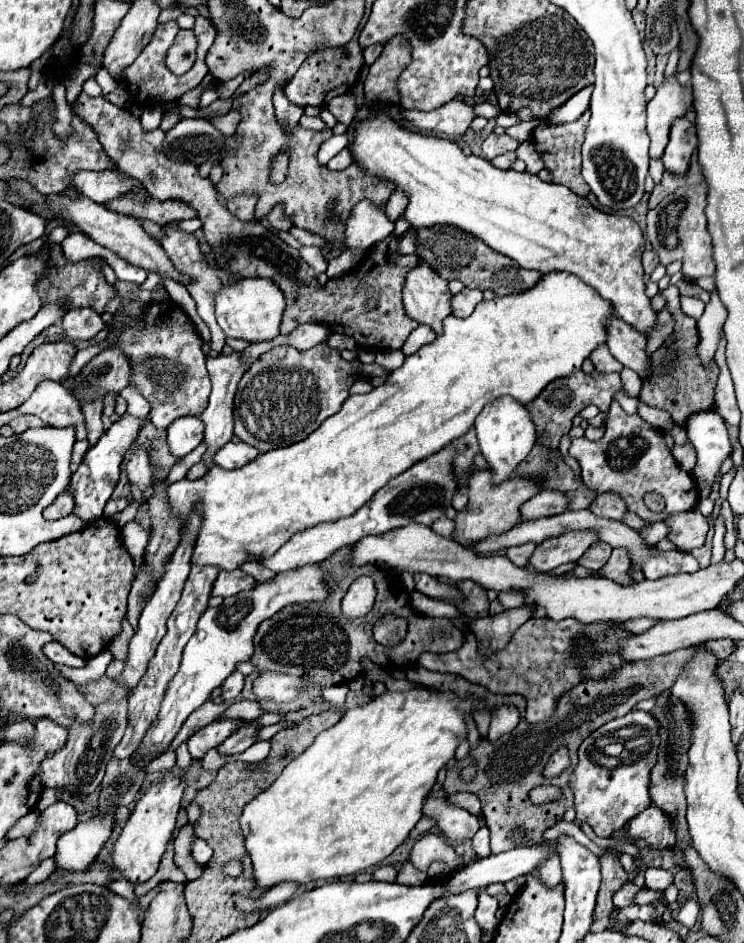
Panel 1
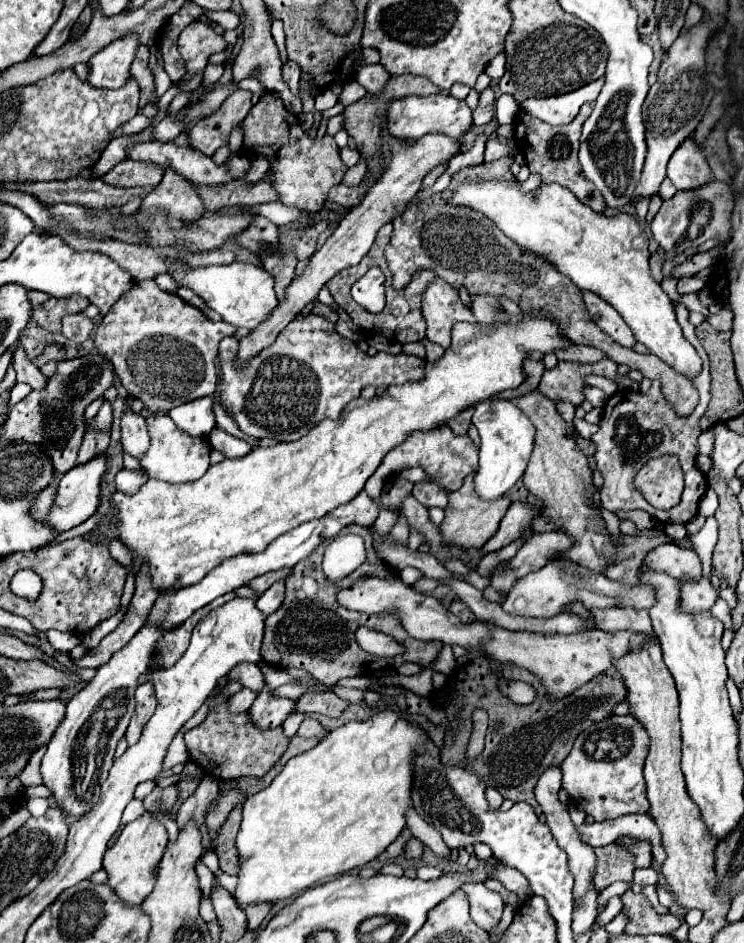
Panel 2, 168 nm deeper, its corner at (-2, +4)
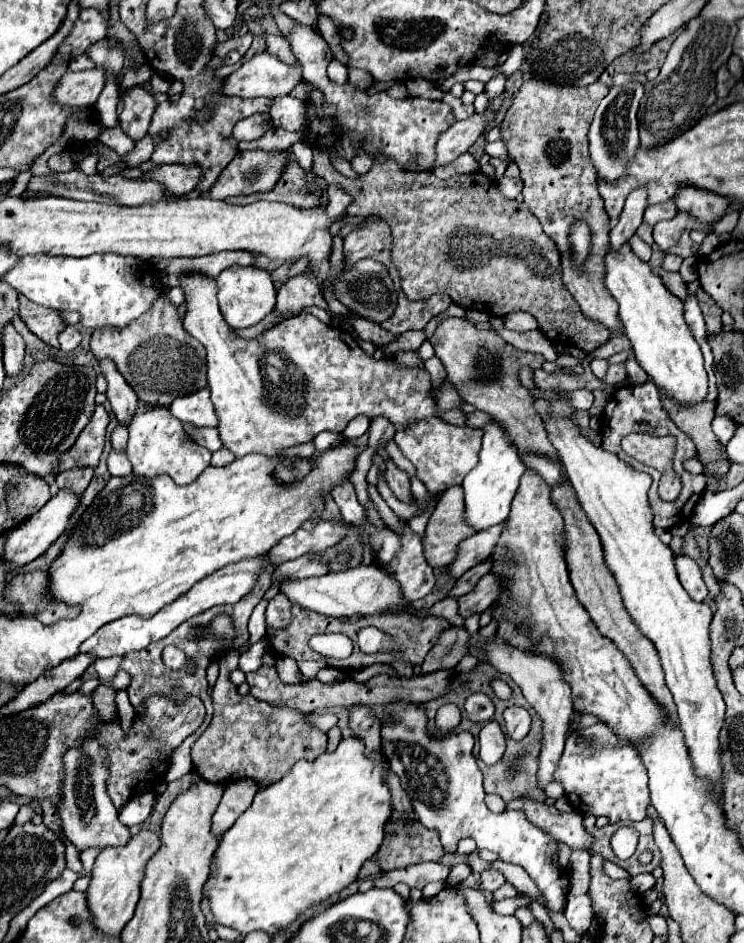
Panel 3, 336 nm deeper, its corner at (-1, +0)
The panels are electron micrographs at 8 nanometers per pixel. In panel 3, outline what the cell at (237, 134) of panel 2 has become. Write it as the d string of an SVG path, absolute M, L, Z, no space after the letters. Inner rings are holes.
M252 114L244 120L240 120L234 130L232 130L232 136L236 140L256 140L260 138L268 128L272 126L272 120L268 114Z

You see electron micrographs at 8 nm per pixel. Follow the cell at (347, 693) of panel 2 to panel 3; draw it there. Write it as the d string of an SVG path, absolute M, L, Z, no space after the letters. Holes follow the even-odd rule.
M282 658L276 662L276 670L280 670L280 680L286 684L300 684L300 670L292 658Z

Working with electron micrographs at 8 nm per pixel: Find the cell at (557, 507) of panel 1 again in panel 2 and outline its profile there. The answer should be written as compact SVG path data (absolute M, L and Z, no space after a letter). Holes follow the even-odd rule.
M517 502L511 504L499 524L499 530L491 536L489 542L483 544L481 552L489 554L489 552L495 552L495 550L511 544L513 540L517 540L521 536L521 530L533 524L533 514L535 512L525 504L517 504Z

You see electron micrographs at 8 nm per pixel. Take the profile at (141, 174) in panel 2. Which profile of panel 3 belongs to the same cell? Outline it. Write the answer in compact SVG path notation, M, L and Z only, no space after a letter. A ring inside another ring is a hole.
M172 164L172 166L160 166L150 172L144 172L140 180L156 180L158 184L164 184L164 190L172 192L172 196L184 196L194 190L200 176L202 172L198 166L184 168L180 164Z

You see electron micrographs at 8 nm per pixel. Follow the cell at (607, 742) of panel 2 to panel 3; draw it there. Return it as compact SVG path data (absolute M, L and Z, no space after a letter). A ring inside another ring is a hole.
M604 722L568 734L554 780L564 786L566 798L576 812L606 816L610 824L624 820L638 822L647 816L650 792L640 752L632 742L620 740L620 736L612 734L612 728L606 728Z

